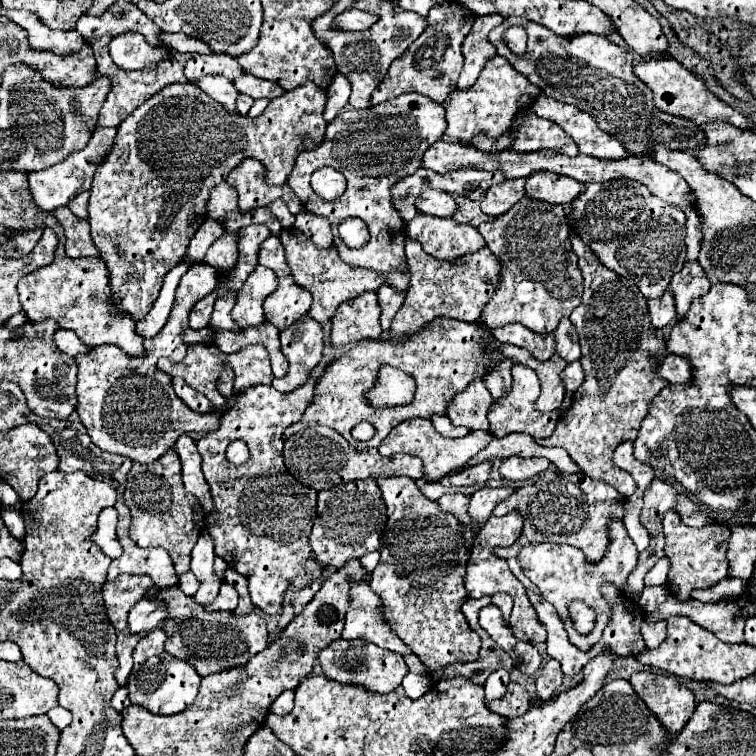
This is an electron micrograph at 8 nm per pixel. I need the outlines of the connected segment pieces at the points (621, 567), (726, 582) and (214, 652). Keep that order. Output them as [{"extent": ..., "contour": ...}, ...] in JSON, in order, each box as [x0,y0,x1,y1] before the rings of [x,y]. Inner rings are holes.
[{"extent":[517,522,639,652],"contour":[[[611,522],[609,530],[613,534],[613,542],[609,544],[609,554],[605,554],[605,558],[599,564],[585,561],[583,552],[569,544],[549,544],[549,542],[527,544],[517,554],[519,566],[525,572],[525,576],[539,588],[541,596],[555,606],[555,610],[557,610],[559,618],[563,620],[565,630],[569,634],[569,642],[575,648],[587,650],[587,652],[591,650],[593,644],[597,644],[601,640],[603,628],[609,624],[609,618],[611,618],[611,606],[603,598],[601,584],[613,584],[615,588],[619,588],[619,590],[625,592],[625,588],[627,588],[627,576],[633,572],[633,568],[637,566],[637,558],[639,558],[637,548],[633,546],[633,542],[629,542],[629,534],[625,534],[623,522]],[[573,600],[587,602],[589,606],[593,606],[593,610],[597,614],[595,630],[593,630],[593,634],[589,634],[585,638],[581,638],[581,634],[577,634],[573,630],[573,622],[569,622],[567,606]]]},{"extent":[691,578,743,602],"contour":[[[723,578],[721,582],[717,582],[715,586],[707,588],[707,590],[693,590],[691,596],[699,602],[721,602],[725,598],[737,598],[737,594],[741,594],[743,590],[743,580],[739,578]]]},{"extent":[159,586,267,676],"contour":[[[177,586],[173,590],[159,590],[159,594],[165,598],[165,602],[169,602],[169,618],[163,626],[163,630],[167,632],[165,652],[189,662],[199,676],[241,666],[253,654],[265,650],[267,628],[265,620],[257,612],[245,616],[237,616],[231,612],[205,614],[203,606],[199,606],[193,598],[185,596]]]}]

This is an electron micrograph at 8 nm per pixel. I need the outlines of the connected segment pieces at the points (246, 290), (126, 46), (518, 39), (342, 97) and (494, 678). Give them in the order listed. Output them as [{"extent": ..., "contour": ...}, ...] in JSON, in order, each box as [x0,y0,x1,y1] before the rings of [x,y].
[{"extent":[233,266,277,328],"contour":[[[257,266],[239,290],[239,300],[237,300],[237,306],[233,308],[233,320],[241,328],[263,324],[265,322],[263,302],[269,294],[273,294],[275,288],[277,288],[275,272],[269,268]]]},{"extent":[109,32,167,68],"contour":[[[137,32],[121,34],[111,40],[109,44],[111,58],[119,68],[145,68],[151,64],[157,64],[161,58],[167,56],[167,50],[153,48],[141,38]]]},{"extent":[505,26,527,56],"contour":[[[511,26],[505,34],[505,44],[515,56],[523,56],[525,54],[525,46],[527,46],[527,32],[523,30],[523,26]]]},{"extent":[323,74,351,122],"contour":[[[337,74],[331,82],[331,86],[327,88],[327,106],[325,106],[325,112],[323,112],[325,122],[331,122],[347,106],[349,94],[351,94],[349,80],[345,76]]]},{"extent":[485,670,509,700],"contour":[[[495,670],[485,682],[485,700],[501,698],[509,684],[509,672],[507,670]]]}]

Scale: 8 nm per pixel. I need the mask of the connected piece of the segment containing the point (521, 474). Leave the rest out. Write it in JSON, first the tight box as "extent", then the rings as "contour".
{"extent":[499,456,551,480],"contour":[[[513,456],[513,458],[507,458],[499,472],[505,480],[527,480],[543,470],[547,470],[551,462],[545,460],[545,458],[519,458],[519,456]]]}

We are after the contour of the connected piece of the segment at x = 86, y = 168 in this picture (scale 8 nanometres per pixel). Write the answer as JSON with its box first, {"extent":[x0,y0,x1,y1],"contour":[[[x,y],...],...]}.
{"extent":[29,128,117,212],"contour":[[[97,128],[93,132],[93,136],[91,136],[91,140],[89,140],[89,144],[87,144],[85,150],[81,150],[77,154],[71,154],[69,158],[65,158],[57,166],[51,166],[49,170],[41,170],[41,172],[29,174],[29,188],[31,188],[31,194],[33,194],[35,204],[41,210],[53,212],[55,208],[67,206],[67,202],[71,198],[75,198],[77,194],[81,194],[85,190],[91,190],[95,168],[103,162],[103,158],[111,150],[111,146],[115,142],[115,134],[117,134],[117,128]]]}

